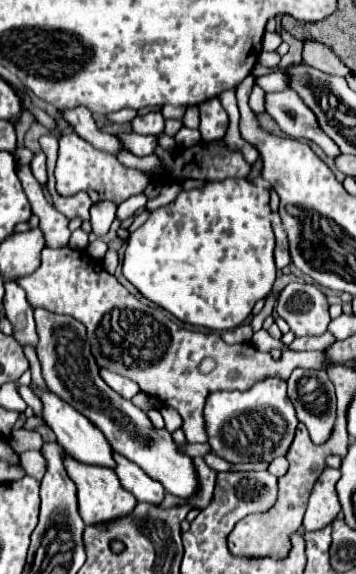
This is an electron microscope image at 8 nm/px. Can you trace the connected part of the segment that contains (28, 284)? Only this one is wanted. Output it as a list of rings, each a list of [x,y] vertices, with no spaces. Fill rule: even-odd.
[[[44,248],[40,266],[34,274],[18,278],[16,284],[24,288],[32,308],[46,308],[56,314],[76,318],[86,326],[92,356],[100,368],[112,370],[134,380],[144,394],[158,398],[172,406],[182,416],[182,430],[190,444],[206,442],[204,432],[204,400],[218,390],[248,390],[258,380],[276,376],[288,380],[294,368],[326,370],[332,366],[324,352],[294,352],[284,350],[280,360],[258,352],[250,344],[226,344],[218,334],[204,334],[180,328],[176,322],[164,318],[164,310],[134,298],[112,274],[108,274],[96,260],[74,248]],[[204,358],[214,360],[210,372],[200,372]]]

